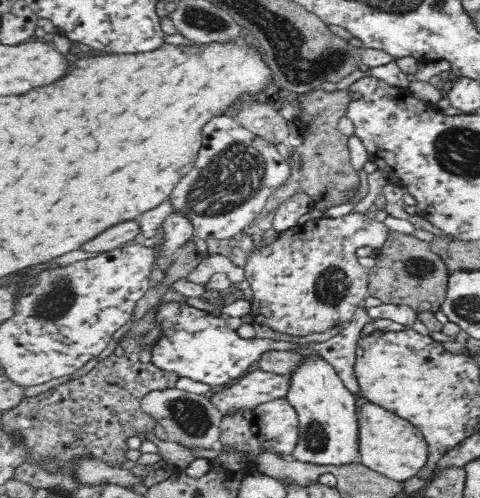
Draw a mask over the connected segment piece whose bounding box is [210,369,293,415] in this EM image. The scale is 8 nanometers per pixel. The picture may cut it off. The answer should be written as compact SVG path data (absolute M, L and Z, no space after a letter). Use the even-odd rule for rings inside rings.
M257 369L223 391L214 393L210 399L224 415L234 410L252 409L275 398L284 398L292 385L291 375Z

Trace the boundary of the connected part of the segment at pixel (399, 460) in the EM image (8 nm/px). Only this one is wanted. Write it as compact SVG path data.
M360 398L357 419L360 427L360 452L364 466L401 482L416 476L418 471L427 464L430 451L427 442L418 427L405 418L396 416L394 412L378 404L372 404L370 400Z

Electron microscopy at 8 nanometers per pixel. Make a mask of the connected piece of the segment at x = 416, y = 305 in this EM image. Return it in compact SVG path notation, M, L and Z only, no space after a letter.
M392 231L384 247L375 252L374 267L367 270L368 296L375 296L386 304L408 305L417 313L424 310L435 313L441 310L441 304L447 295L450 275L446 263L431 249L431 245L431 242L418 240L413 234Z

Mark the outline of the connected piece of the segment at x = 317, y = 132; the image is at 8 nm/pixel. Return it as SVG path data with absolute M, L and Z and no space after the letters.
M314 91L299 96L298 102L302 108L299 116L294 120L295 124L299 127L299 132L302 135L303 143L296 148L303 157L303 167L298 172L300 189L310 196L311 208L318 210L323 214L328 208L340 206L341 204L357 204L361 202L360 188L360 172L352 166L352 158L350 158L350 148L348 147L348 137L340 132L336 125L336 120L347 116L346 104L350 100L350 93L344 91Z

